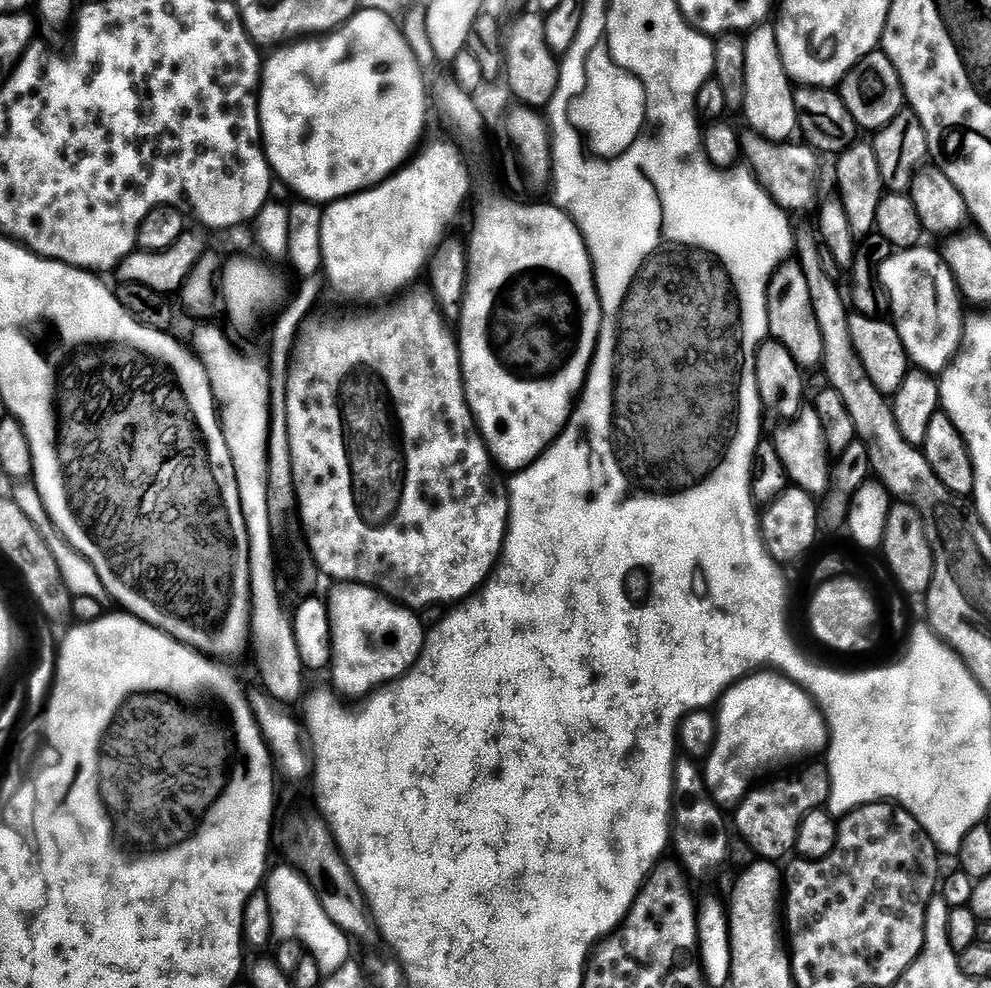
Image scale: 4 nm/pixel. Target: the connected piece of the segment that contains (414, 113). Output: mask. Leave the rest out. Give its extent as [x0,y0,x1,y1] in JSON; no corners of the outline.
[258,9,428,206]

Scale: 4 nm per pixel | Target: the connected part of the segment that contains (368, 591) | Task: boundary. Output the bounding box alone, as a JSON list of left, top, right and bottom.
[326,582,426,698]

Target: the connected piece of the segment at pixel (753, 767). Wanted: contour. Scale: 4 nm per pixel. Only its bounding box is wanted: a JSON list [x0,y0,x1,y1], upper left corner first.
[702,670,828,806]

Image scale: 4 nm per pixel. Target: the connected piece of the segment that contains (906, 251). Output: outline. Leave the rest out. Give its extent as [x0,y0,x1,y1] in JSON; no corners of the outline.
[880,247,966,374]

